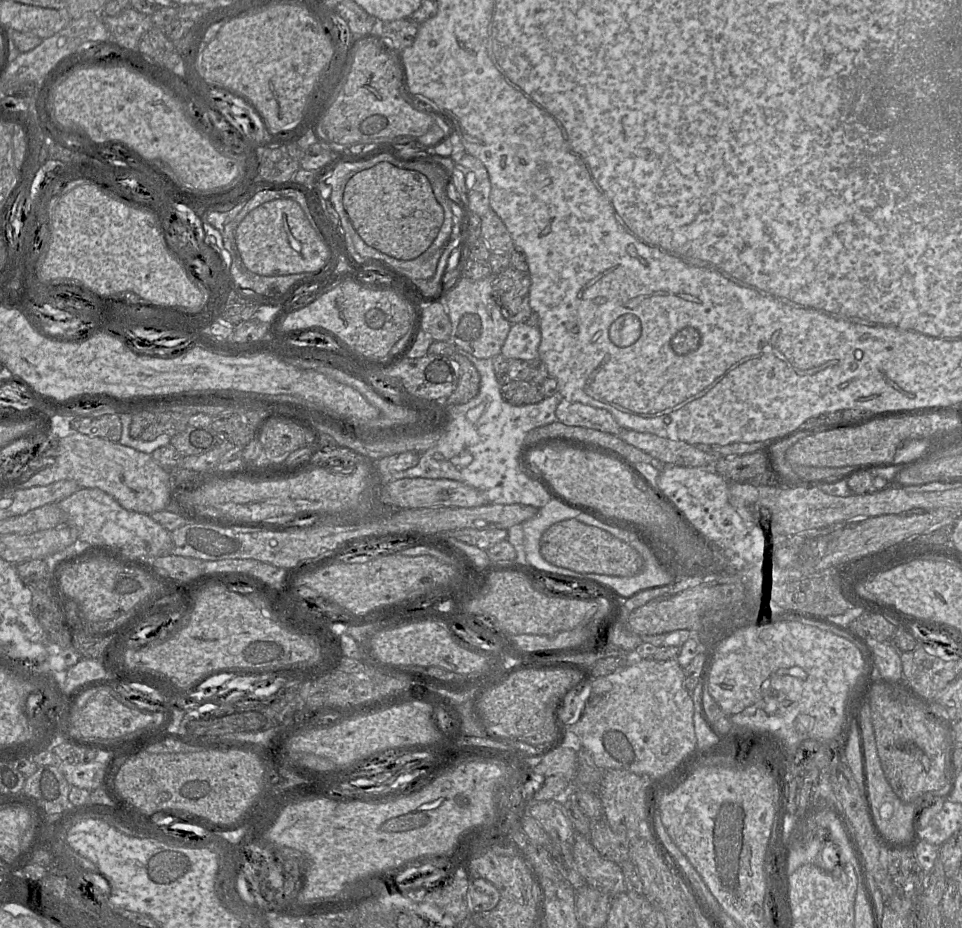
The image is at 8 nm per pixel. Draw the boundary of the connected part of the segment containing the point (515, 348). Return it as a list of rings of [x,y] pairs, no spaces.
[[[525,322],[513,323],[501,353],[507,359],[522,359],[533,362],[539,358],[540,341],[539,327],[529,326]]]

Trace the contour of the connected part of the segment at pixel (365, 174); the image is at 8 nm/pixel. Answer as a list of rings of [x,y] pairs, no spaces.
[[[381,162],[354,174],[343,191],[344,209],[361,239],[398,260],[412,260],[433,243],[444,222],[444,211],[422,173]]]

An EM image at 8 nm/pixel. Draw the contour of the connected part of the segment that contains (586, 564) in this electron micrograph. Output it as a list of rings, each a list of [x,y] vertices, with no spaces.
[[[575,518],[551,525],[541,536],[540,553],[547,562],[578,573],[625,577],[634,576],[643,568],[641,555],[630,545]]]

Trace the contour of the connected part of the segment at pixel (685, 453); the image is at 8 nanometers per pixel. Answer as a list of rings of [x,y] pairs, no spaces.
[[[622,429],[619,435],[626,443],[648,453],[664,465],[712,468],[718,458],[698,446],[674,441],[650,433]]]

